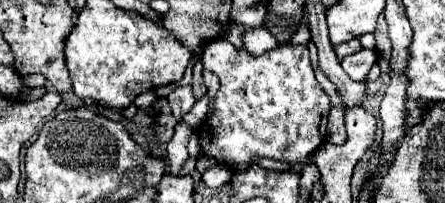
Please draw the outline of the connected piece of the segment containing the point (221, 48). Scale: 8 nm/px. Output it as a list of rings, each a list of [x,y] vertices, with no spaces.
[[[226,39],[215,40],[206,45],[202,64],[222,82],[212,118],[198,126],[204,156],[240,172],[252,164],[254,156],[304,162],[324,142],[332,102],[316,84],[306,46],[284,44],[252,58],[244,47],[238,50]]]

